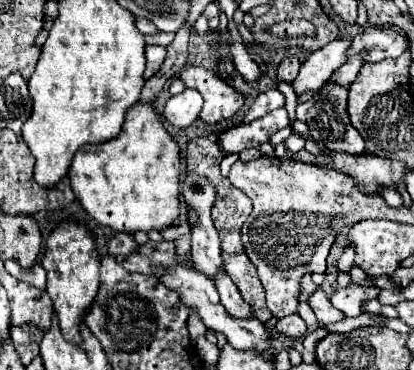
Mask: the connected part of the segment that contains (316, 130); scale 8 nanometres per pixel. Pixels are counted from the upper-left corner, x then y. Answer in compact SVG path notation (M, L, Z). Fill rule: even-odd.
M326 83L314 99L310 99L308 103L300 103L296 107L296 117L298 121L304 121L310 127L310 137L322 141L328 149L360 155L366 151L366 145L362 135L350 125L350 119L346 117L346 97L348 97L348 89L338 87L334 83Z

